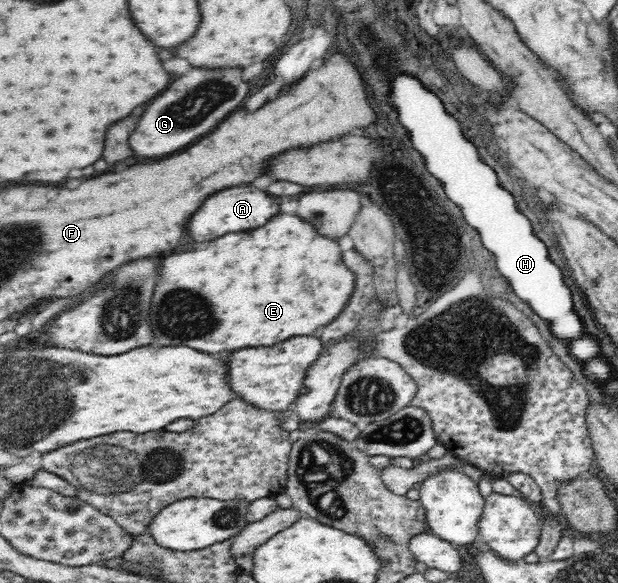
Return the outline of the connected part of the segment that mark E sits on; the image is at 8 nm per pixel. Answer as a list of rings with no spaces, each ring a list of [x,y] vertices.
[[[280,214],[280,216],[274,216],[266,226],[262,226],[258,230],[232,232],[228,236],[212,240],[204,250],[192,250],[192,252],[168,256],[162,262],[160,280],[156,282],[156,288],[152,294],[152,302],[148,308],[148,323],[152,329],[152,338],[158,342],[158,346],[190,346],[190,348],[206,350],[206,352],[234,352],[240,348],[272,346],[272,344],[284,342],[286,338],[292,338],[292,336],[308,336],[308,334],[313,334],[317,328],[332,322],[342,312],[352,290],[354,290],[354,273],[342,264],[342,251],[338,243],[316,234],[310,224],[306,224],[304,220],[300,220],[294,214]]]

